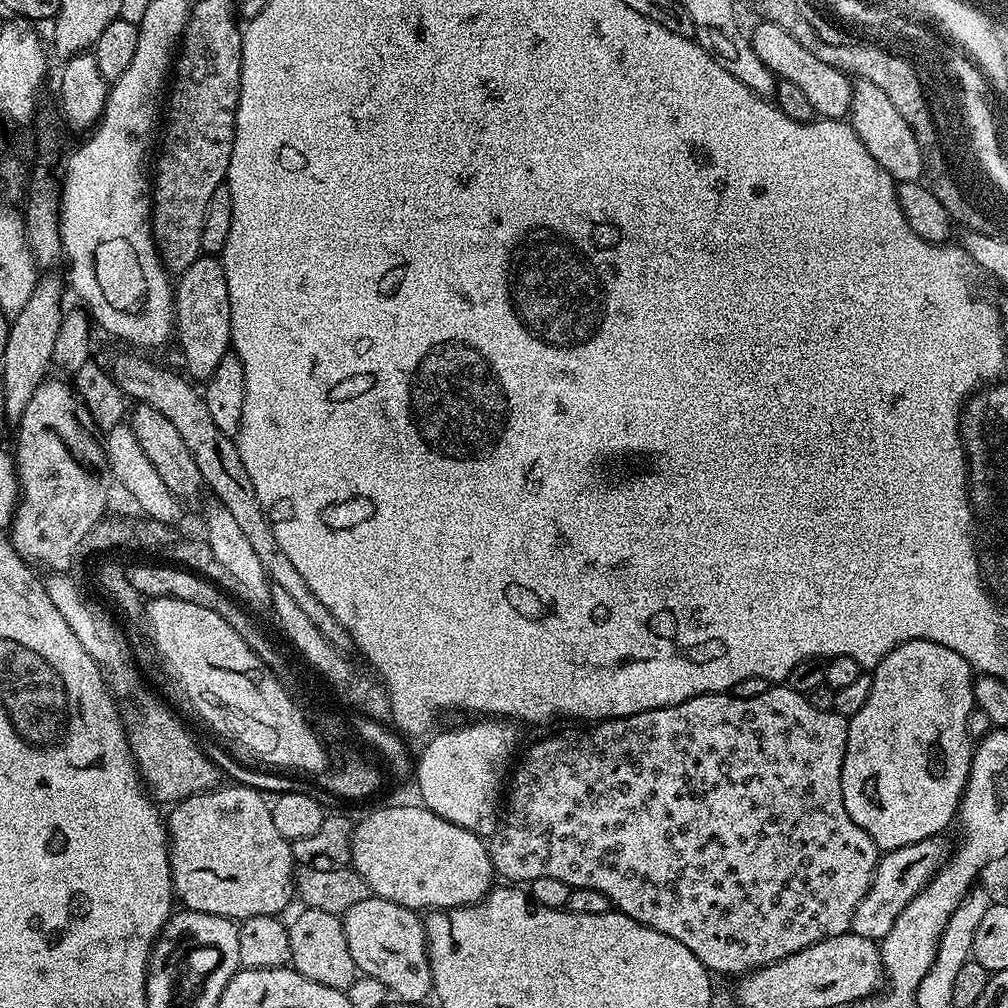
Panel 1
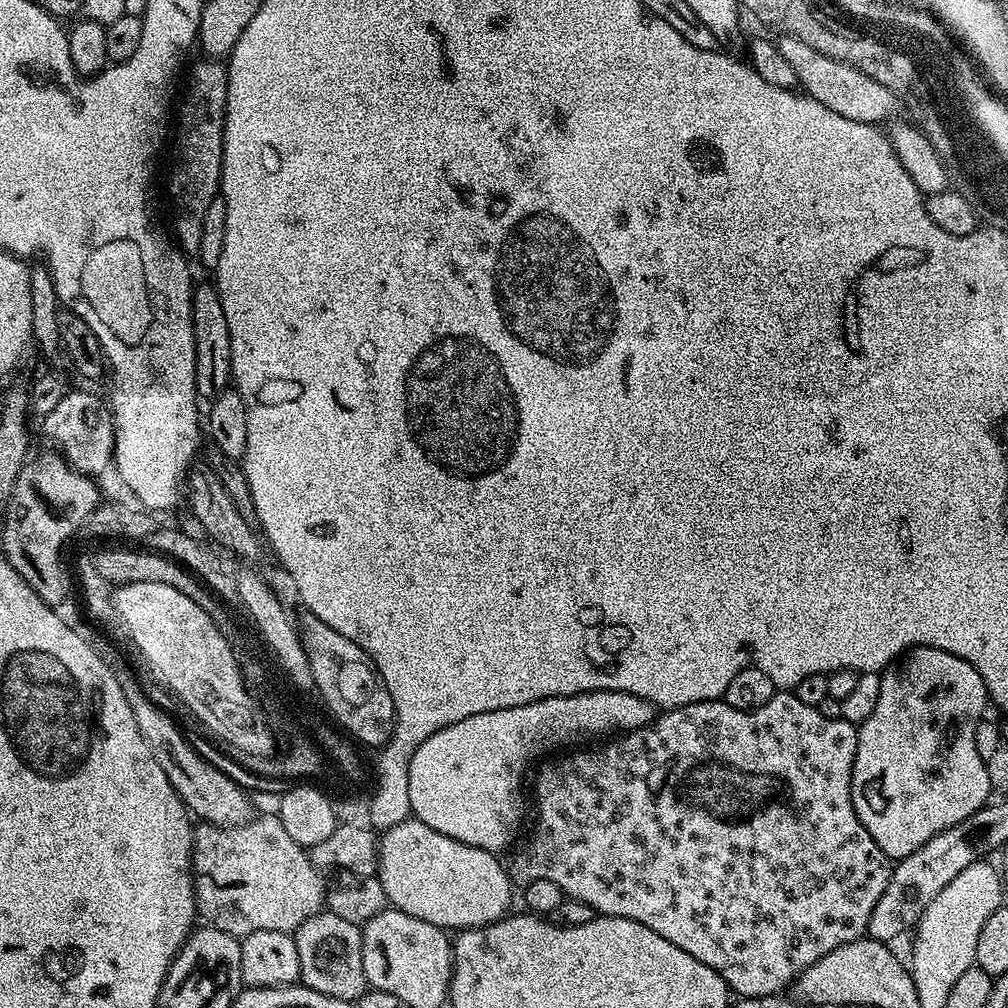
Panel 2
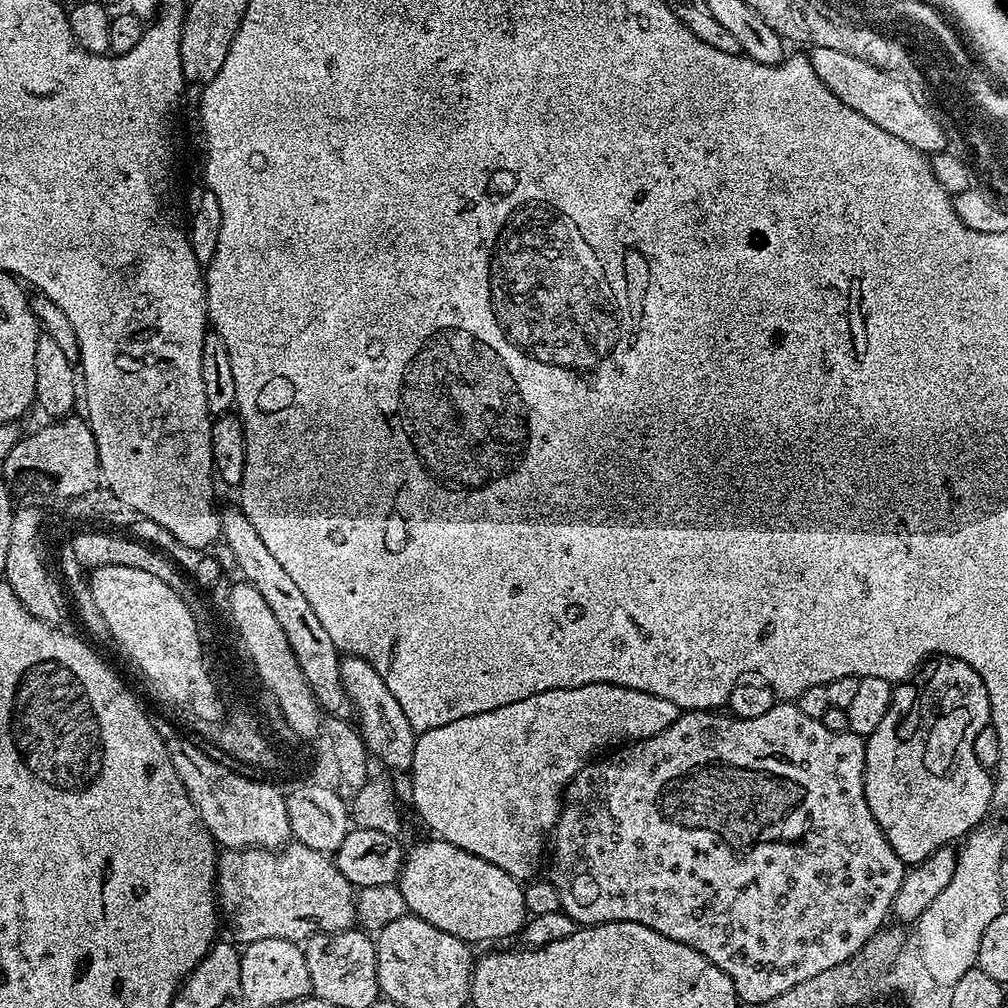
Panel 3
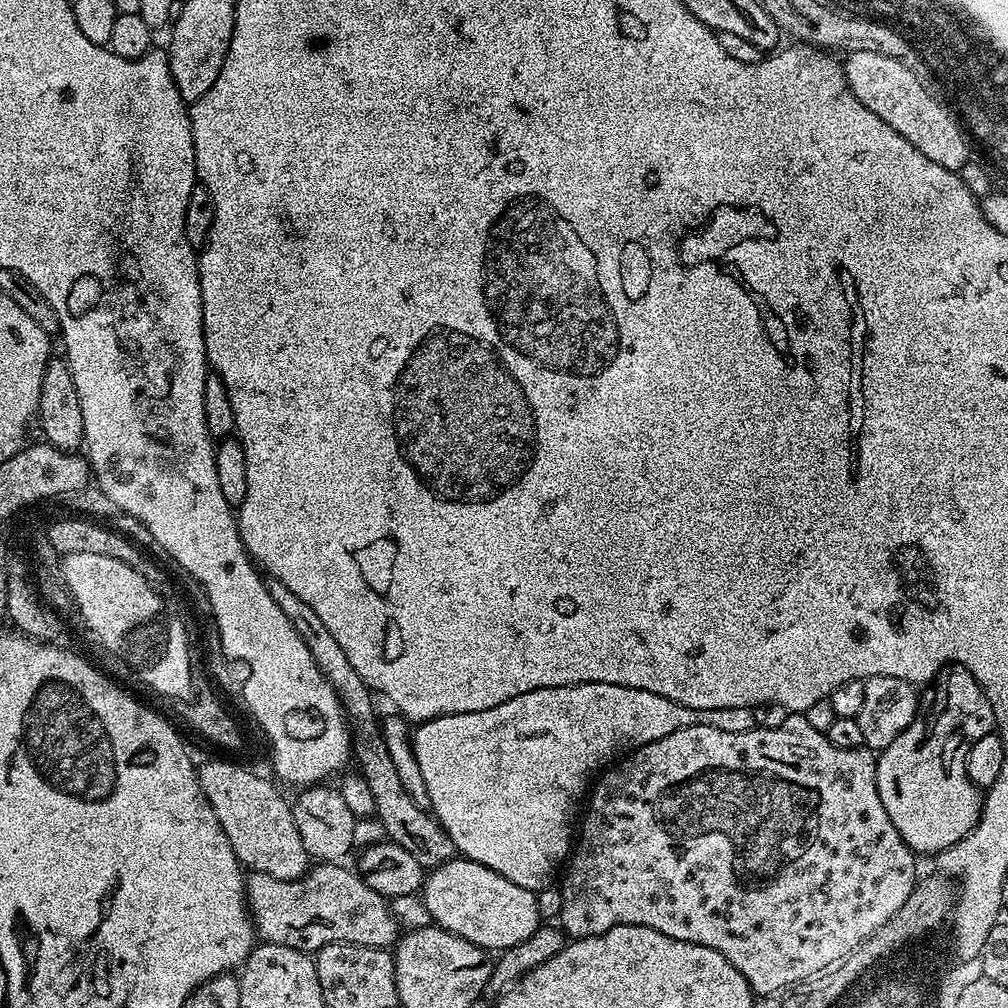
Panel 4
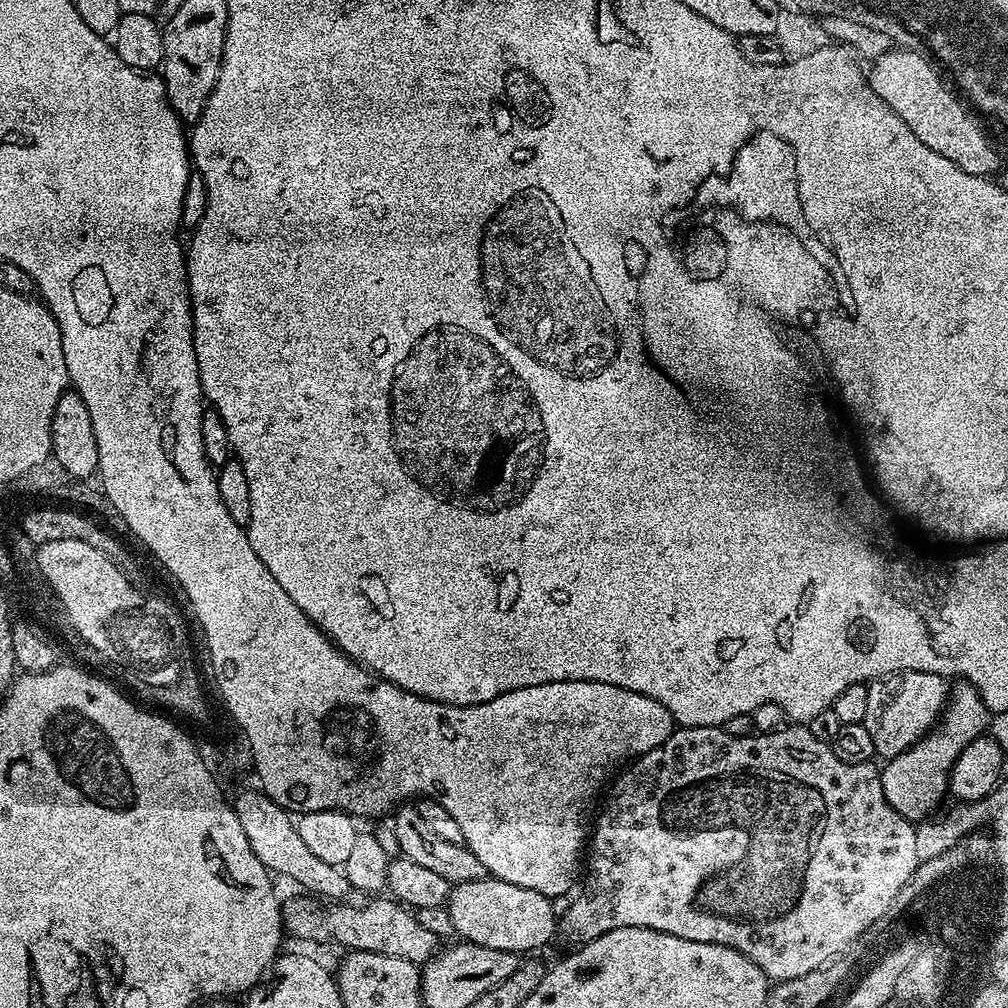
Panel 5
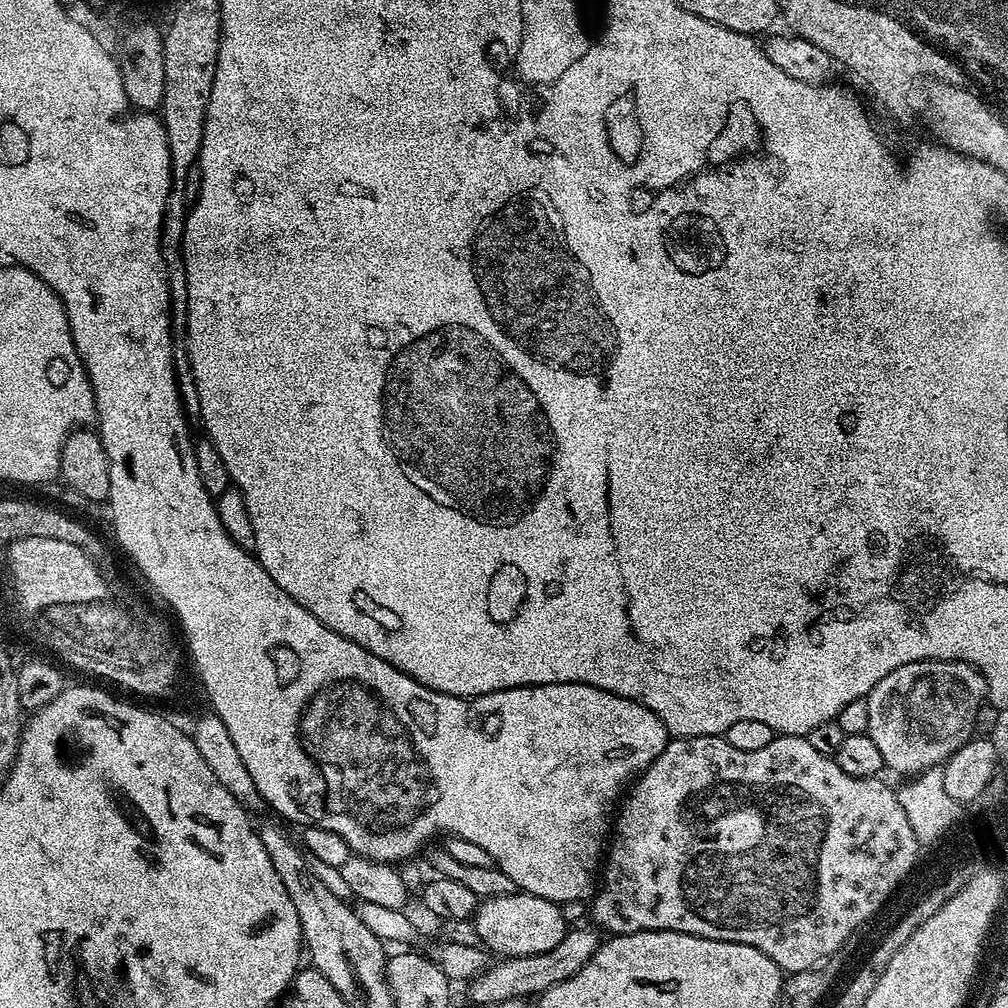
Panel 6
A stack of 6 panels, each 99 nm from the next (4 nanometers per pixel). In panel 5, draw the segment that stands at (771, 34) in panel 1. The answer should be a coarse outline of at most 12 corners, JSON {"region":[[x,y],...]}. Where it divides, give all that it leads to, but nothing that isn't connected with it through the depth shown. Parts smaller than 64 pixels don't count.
{"region":[[889,50],[866,75],[914,138],[958,170],[999,173],[981,121],[932,69]]}

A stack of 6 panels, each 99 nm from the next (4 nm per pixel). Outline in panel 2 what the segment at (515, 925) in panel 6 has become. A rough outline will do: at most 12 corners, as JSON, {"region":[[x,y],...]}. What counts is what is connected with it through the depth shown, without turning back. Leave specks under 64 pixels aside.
{"region":[[409,818],[383,829],[389,905],[445,930],[510,912],[495,852]]}

